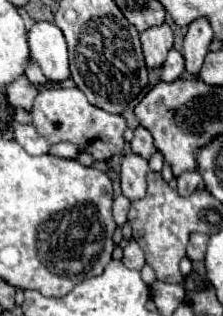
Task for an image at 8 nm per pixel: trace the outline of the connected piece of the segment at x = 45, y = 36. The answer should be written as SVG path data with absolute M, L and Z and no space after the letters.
M34 22L28 30L28 46L32 58L50 80L62 82L70 78L66 40L54 22Z

